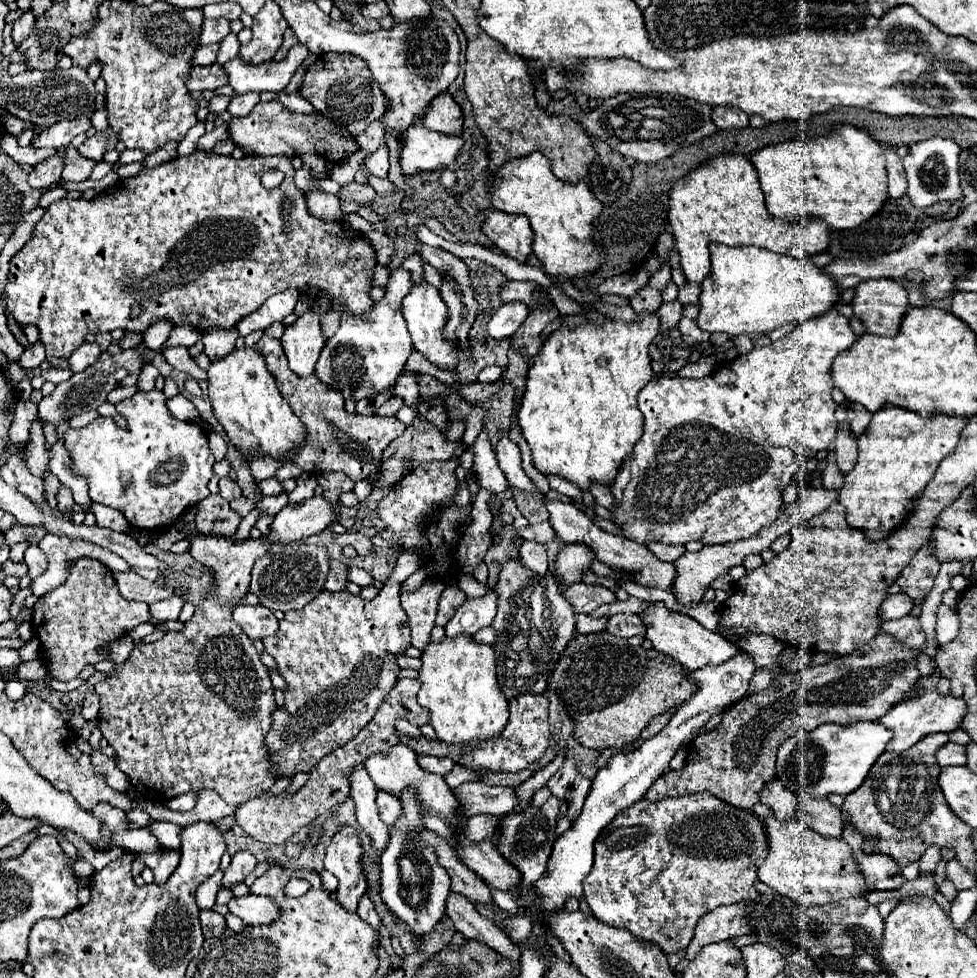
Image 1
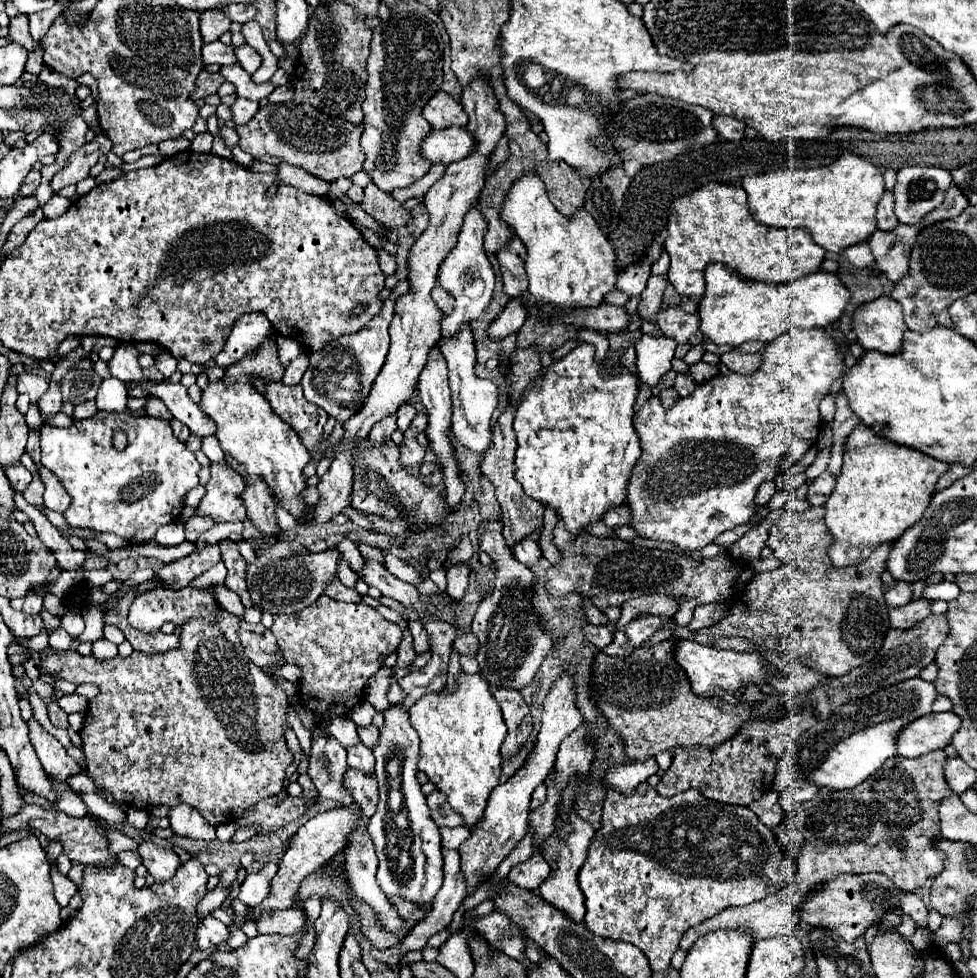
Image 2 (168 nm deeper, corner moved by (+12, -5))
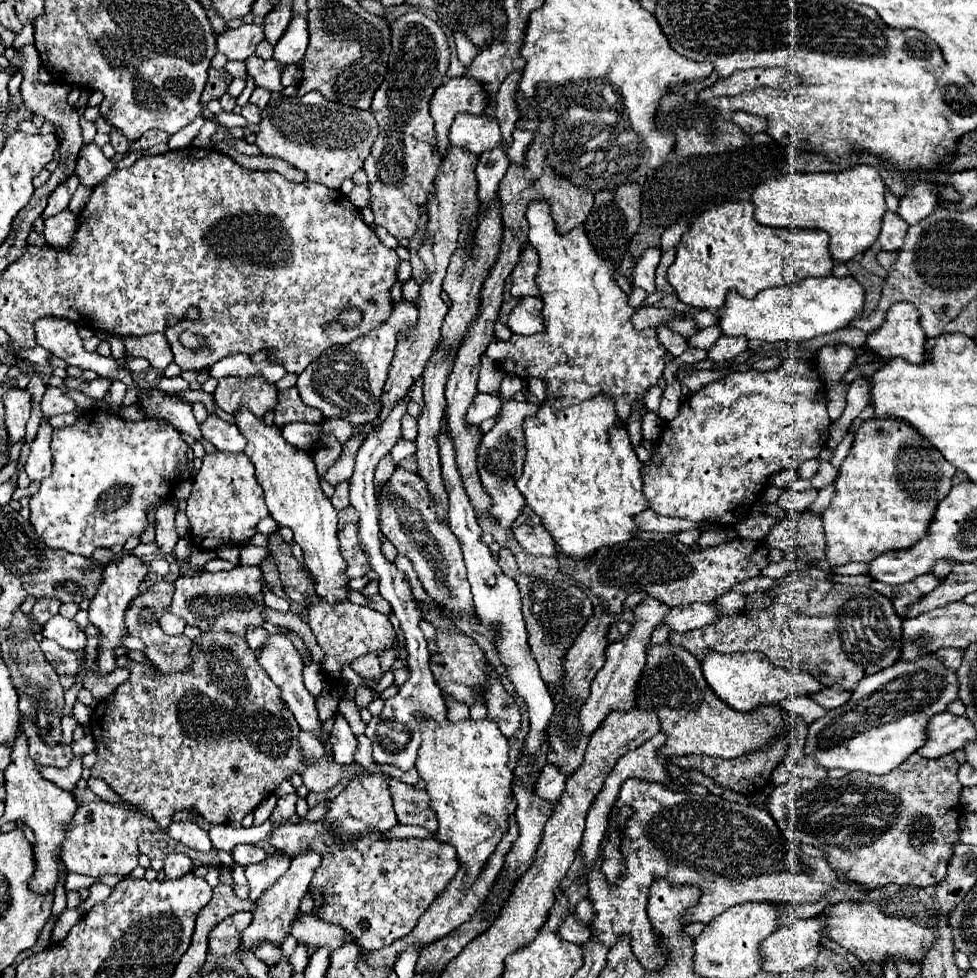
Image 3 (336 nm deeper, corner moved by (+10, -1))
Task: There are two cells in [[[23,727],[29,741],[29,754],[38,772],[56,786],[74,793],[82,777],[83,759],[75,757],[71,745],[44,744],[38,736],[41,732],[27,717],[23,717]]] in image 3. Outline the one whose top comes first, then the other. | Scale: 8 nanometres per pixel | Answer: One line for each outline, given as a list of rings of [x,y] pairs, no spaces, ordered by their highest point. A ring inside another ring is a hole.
[[[23,717],[23,727],[29,741],[29,754],[37,765],[65,768],[75,758],[71,745],[61,746],[53,743],[54,746],[48,746],[44,744],[38,736],[38,734],[42,735],[41,732],[27,717]]]
[[[75,757],[65,768],[44,767],[40,765],[36,765],[36,768],[44,778],[47,778],[50,782],[54,782],[56,786],[74,793],[82,777],[82,761],[81,757]]]

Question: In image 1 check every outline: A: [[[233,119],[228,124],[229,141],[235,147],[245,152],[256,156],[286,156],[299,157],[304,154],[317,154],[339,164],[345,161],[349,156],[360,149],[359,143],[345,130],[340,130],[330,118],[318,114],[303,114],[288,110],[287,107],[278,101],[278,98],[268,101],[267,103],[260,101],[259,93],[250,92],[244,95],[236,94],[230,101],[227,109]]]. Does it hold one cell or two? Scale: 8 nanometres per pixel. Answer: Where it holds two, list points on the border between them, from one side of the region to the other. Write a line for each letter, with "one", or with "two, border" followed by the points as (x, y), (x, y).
A: two, border (259, 100), (246, 114), (233, 117)

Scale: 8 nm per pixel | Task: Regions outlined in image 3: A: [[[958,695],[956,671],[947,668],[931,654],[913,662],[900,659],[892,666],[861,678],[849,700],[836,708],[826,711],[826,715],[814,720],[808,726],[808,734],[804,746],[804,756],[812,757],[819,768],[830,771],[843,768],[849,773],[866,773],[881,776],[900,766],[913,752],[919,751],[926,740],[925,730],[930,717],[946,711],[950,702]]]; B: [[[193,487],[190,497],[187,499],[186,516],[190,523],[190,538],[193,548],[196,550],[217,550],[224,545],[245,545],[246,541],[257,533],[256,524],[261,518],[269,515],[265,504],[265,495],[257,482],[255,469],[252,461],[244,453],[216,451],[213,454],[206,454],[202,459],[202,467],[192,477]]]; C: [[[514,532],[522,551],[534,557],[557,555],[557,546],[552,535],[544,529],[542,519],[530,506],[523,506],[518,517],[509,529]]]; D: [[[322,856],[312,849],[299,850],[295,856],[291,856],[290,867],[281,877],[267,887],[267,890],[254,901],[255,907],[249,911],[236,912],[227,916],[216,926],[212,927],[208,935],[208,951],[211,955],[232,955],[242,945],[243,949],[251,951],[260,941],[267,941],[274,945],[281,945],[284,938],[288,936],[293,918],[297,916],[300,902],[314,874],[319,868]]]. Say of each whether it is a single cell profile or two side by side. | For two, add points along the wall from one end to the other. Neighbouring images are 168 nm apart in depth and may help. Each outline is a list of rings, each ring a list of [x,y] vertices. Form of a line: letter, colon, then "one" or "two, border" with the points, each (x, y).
A: one
B: one
C: two, border (541, 525), (520, 524), (513, 531)
D: two, border (249, 910), (251, 920), (240, 934), (240, 942), (242, 944)

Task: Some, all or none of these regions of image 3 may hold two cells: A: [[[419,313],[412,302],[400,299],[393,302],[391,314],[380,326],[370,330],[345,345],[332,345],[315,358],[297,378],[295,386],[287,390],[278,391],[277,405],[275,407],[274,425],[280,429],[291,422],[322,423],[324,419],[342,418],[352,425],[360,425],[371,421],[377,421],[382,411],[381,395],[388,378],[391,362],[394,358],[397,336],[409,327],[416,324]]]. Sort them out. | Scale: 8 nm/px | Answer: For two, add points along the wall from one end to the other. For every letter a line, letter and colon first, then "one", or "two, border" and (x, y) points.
A: two, border (296, 385), (299, 397), (305, 403), (319, 409), (325, 418)

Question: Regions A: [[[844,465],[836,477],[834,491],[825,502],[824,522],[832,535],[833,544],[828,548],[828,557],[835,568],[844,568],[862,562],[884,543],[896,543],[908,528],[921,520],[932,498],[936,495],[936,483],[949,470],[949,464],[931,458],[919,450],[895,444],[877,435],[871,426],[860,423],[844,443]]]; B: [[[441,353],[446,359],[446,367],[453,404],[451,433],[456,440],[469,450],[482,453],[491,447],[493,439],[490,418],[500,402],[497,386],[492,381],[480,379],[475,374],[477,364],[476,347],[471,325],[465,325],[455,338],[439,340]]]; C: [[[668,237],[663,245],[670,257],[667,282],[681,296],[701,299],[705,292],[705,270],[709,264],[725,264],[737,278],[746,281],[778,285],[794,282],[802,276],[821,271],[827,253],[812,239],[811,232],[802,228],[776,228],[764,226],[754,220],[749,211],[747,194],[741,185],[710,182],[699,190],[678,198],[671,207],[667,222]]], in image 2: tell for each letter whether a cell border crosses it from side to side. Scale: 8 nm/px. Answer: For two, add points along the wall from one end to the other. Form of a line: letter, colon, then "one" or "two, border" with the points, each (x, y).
A: one
B: one
C: one

